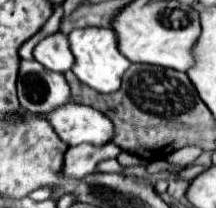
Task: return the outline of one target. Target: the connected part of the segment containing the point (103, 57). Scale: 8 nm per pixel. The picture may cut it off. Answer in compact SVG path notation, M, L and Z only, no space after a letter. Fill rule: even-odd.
M78 28L78 30L72 30L68 36L70 36L70 50L76 58L72 72L86 86L90 86L102 94L110 94L110 92L118 90L122 74L130 66L130 60L120 54L118 44L116 44L116 34L110 28Z

